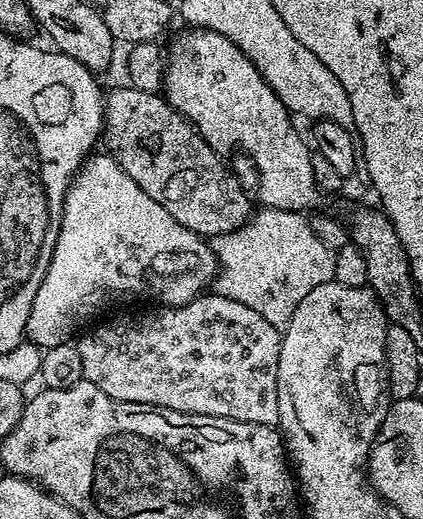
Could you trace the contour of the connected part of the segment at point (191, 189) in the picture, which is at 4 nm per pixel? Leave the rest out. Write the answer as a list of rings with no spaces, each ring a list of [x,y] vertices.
[[[130,86],[124,88],[115,88],[112,92],[108,91],[105,96],[106,151],[119,163],[121,170],[125,170],[125,174],[129,174],[129,178],[133,178],[133,182],[137,182],[137,186],[141,186],[141,190],[145,190],[145,194],[149,194],[149,198],[153,198],[153,202],[165,206],[165,210],[169,210],[169,214],[173,214],[173,218],[177,218],[177,222],[181,222],[181,226],[185,226],[191,232],[195,232],[200,238],[214,238],[220,236],[222,232],[232,232],[240,224],[244,224],[246,220],[251,219],[253,207],[251,208],[251,200],[247,197],[247,192],[243,189],[242,182],[227,169],[227,164],[223,161],[226,159],[220,153],[215,152],[213,146],[209,146],[209,142],[205,142],[205,138],[199,131],[172,104],[167,103],[159,92],[146,92]]]

